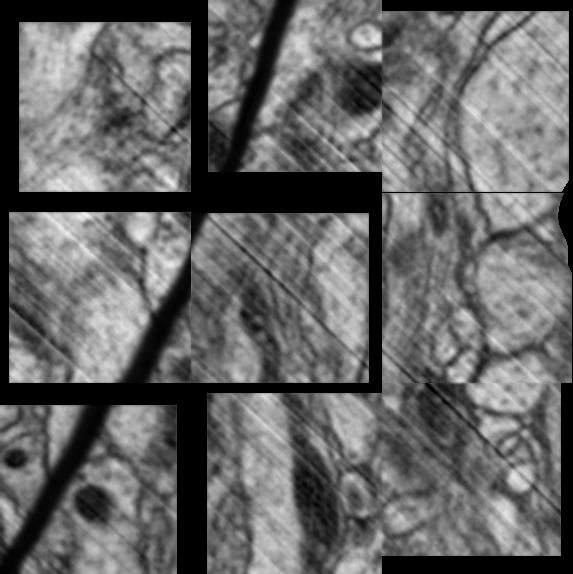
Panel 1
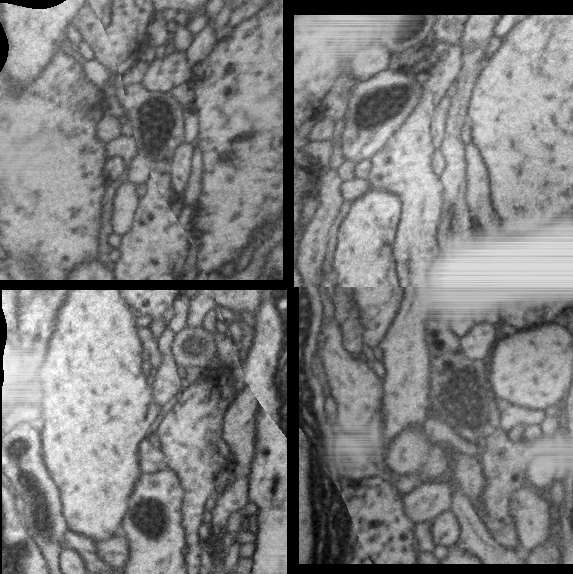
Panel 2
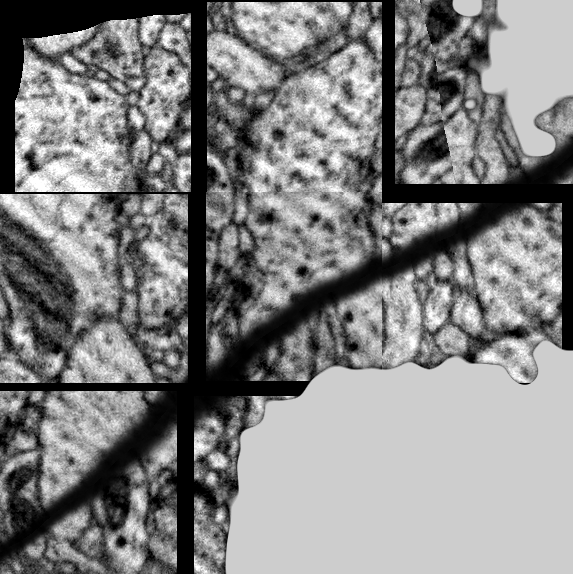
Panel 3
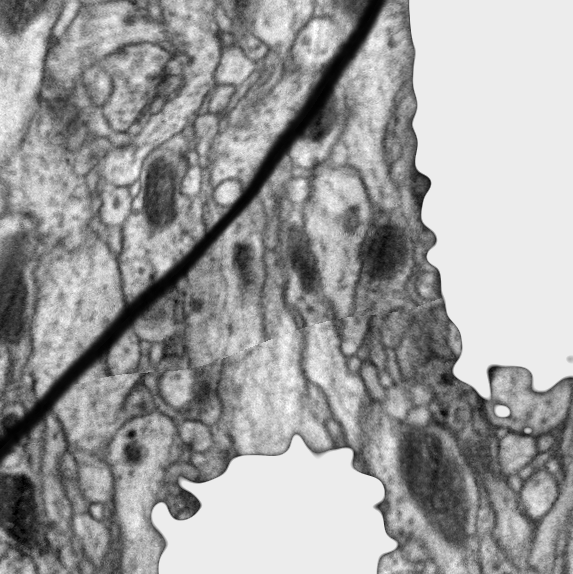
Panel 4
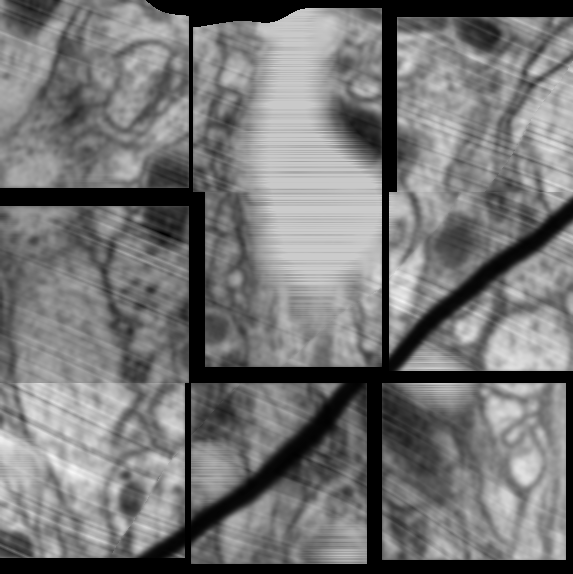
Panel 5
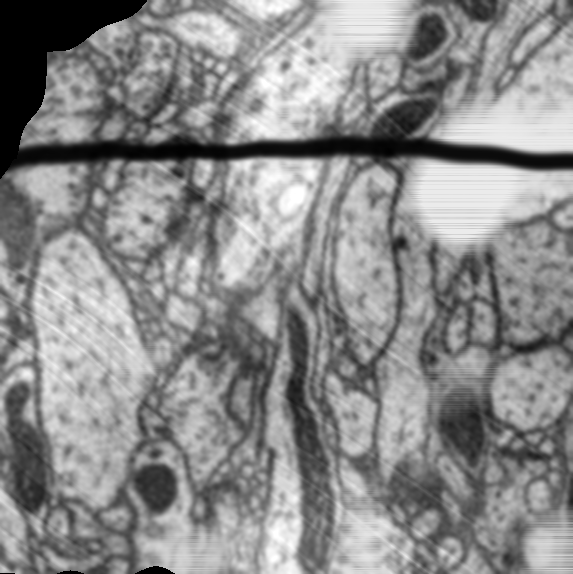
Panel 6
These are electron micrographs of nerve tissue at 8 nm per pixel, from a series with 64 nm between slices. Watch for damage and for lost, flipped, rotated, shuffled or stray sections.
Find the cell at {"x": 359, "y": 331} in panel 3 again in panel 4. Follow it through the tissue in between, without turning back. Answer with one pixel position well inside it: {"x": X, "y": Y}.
{"x": 338, "y": 214}

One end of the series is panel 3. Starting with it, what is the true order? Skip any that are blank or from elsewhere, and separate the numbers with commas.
3, 6, 2, 1, 5, 4

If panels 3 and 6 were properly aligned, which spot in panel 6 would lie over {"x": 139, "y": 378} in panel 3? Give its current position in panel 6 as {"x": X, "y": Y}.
{"x": 117, "y": 297}

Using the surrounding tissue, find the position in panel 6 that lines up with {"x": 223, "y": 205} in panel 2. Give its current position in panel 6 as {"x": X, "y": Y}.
{"x": 246, "y": 203}

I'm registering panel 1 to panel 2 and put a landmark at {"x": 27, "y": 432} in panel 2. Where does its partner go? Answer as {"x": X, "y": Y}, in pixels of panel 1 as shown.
{"x": 31, "y": 445}

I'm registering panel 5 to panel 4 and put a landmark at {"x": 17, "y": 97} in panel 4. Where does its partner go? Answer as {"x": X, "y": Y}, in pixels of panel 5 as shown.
{"x": 21, "y": 96}

